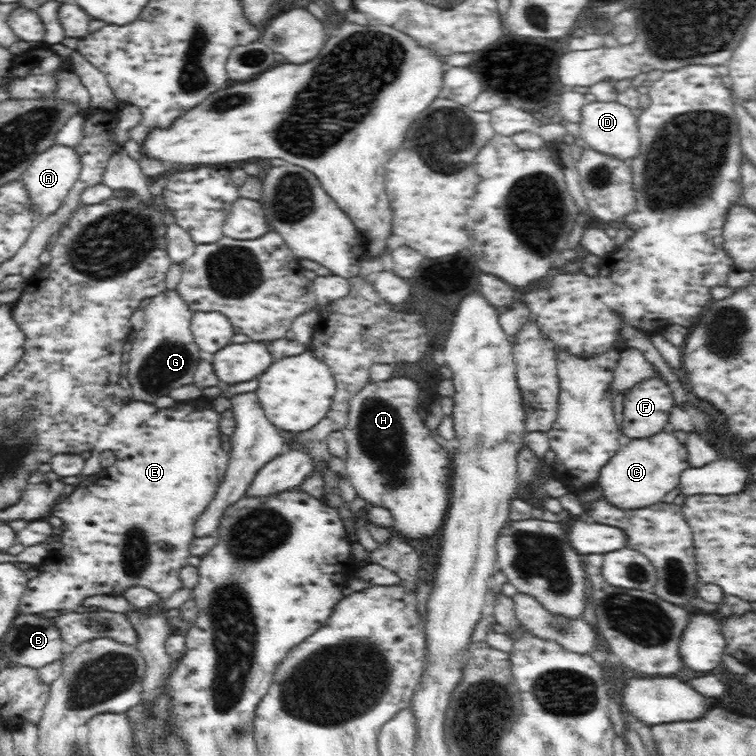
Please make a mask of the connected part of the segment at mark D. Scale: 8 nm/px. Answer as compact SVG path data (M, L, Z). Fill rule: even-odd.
M617 101L586 103L582 108L582 121L579 124L579 137L594 149L595 152L604 156L611 156L616 160L632 161L638 157L641 145L638 117Z

